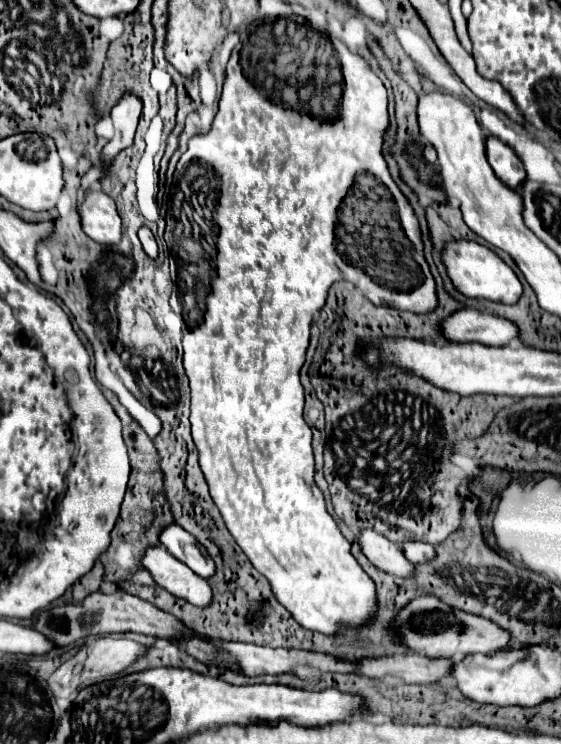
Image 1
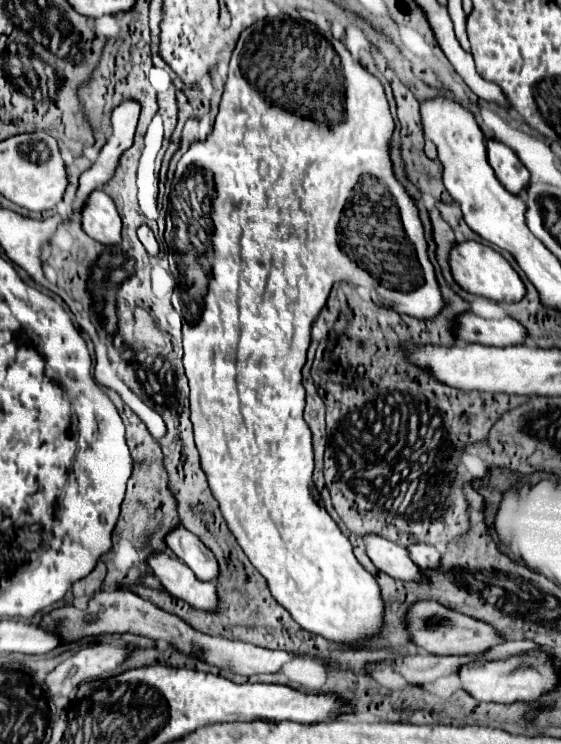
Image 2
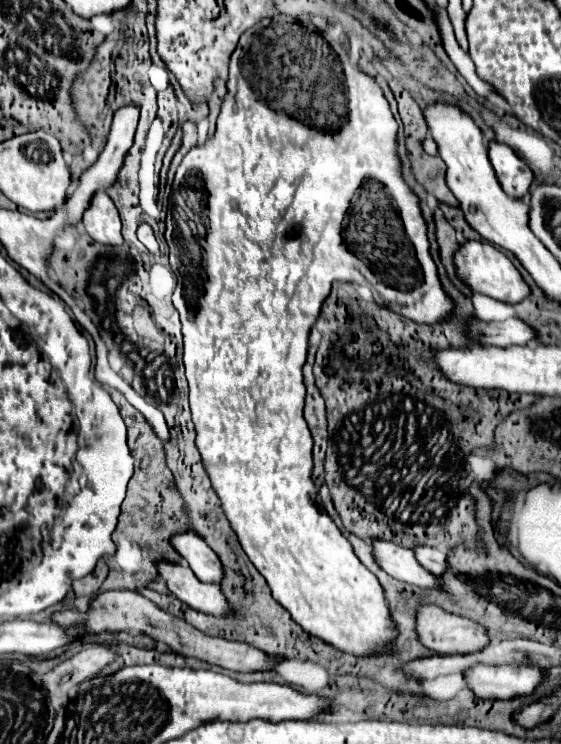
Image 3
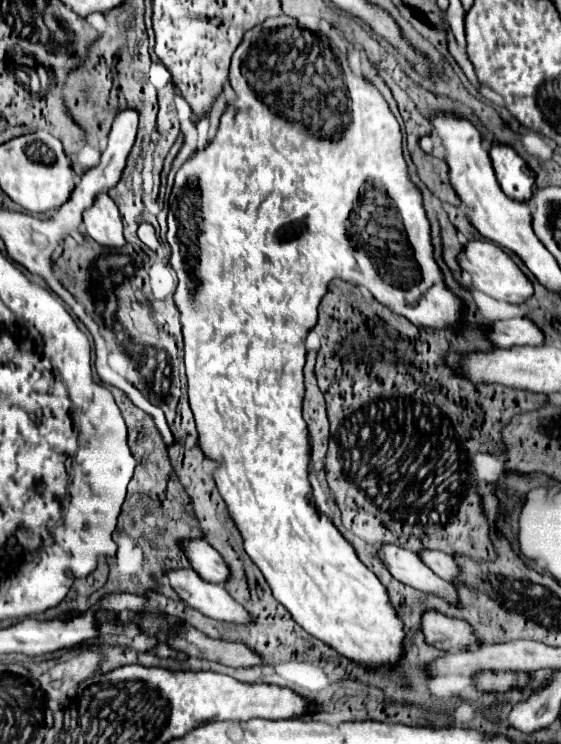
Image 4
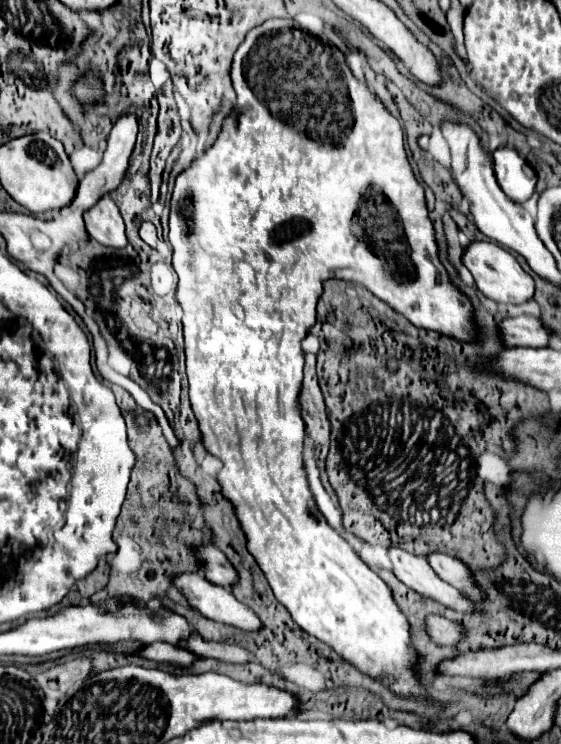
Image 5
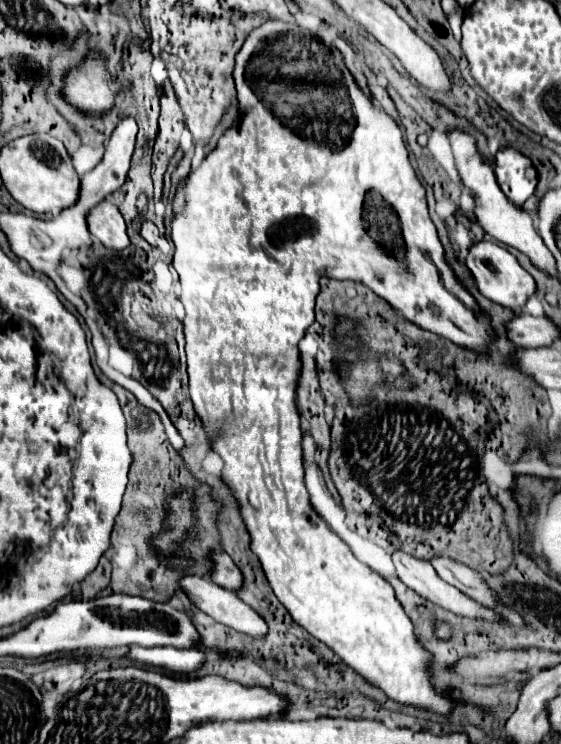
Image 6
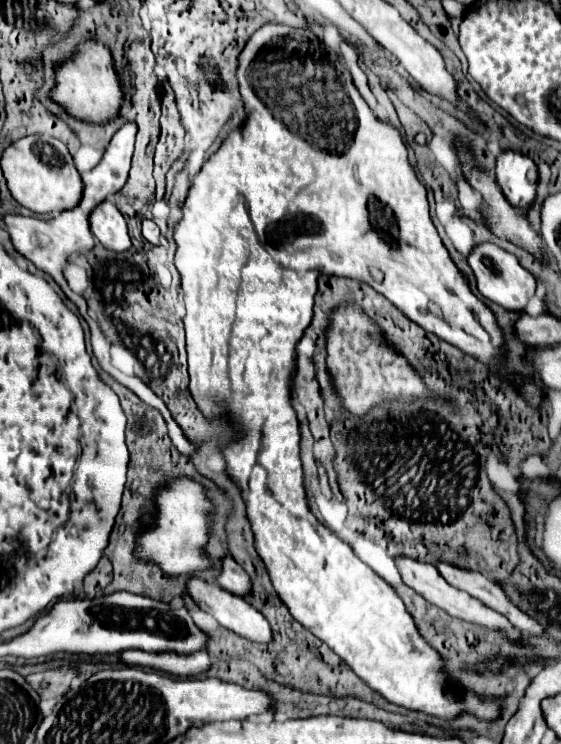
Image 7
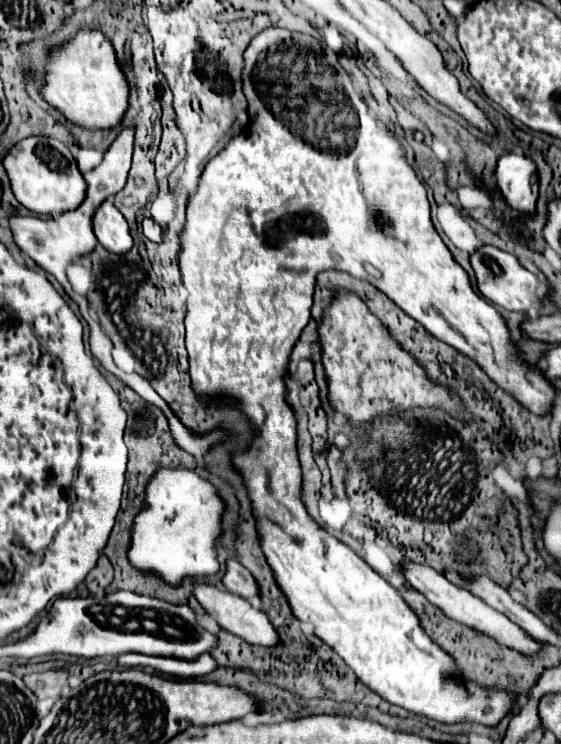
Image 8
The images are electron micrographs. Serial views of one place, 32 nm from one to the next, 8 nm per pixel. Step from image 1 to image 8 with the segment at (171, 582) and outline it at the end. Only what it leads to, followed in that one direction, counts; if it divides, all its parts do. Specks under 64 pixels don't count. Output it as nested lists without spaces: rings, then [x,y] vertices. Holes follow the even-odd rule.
[[[194,582],[194,584],[192,584],[192,594],[194,594],[196,600],[200,602],[200,606],[202,606],[224,630],[228,630],[228,632],[240,636],[242,640],[246,640],[246,642],[250,642],[250,644],[260,644],[260,646],[274,646],[274,644],[278,644],[276,630],[272,628],[268,616],[266,616],[262,610],[250,606],[248,600],[244,600],[244,598],[240,598],[240,596],[236,596],[236,594],[230,594],[230,592],[226,592],[226,590],[220,590],[220,588],[214,586],[214,584],[202,584],[202,582]]]

